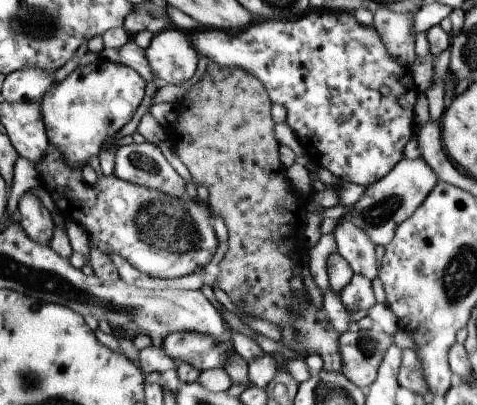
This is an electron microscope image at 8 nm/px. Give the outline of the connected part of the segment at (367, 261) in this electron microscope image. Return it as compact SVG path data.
M344 218L335 226L333 232L338 251L348 260L355 273L370 279L379 277L381 263L378 263L378 247L374 245L372 237Z

